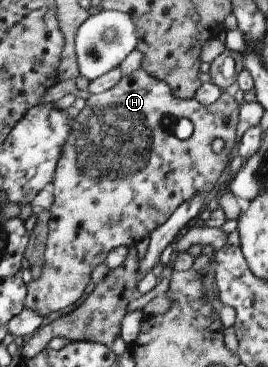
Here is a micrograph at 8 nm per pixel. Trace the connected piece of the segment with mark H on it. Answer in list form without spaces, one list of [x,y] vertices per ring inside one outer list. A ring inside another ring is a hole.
[[[144,68],[134,71],[130,75],[125,75],[112,89],[105,91],[101,94],[94,94],[86,100],[85,106],[79,111],[75,117],[75,122],[71,131],[71,136],[68,138],[63,157],[60,158],[59,167],[56,168],[53,190],[55,193],[55,202],[51,209],[52,219],[49,223],[49,238],[47,241],[47,248],[45,251],[45,264],[44,271],[38,280],[32,279],[28,283],[28,295],[26,300],[26,307],[38,310],[43,316],[50,315],[54,311],[62,311],[70,305],[74,305],[86,291],[86,287],[90,285],[92,273],[96,269],[96,265],[104,265],[108,259],[108,251],[116,249],[118,245],[124,245],[132,248],[136,243],[140,243],[144,237],[150,237],[151,233],[158,229],[162,224],[166,224],[172,214],[182,205],[185,201],[192,199],[199,192],[209,191],[220,173],[224,171],[224,167],[229,163],[230,149],[234,147],[234,139],[236,139],[235,127],[238,118],[238,104],[232,96],[226,92],[221,94],[210,105],[200,103],[195,97],[190,99],[182,99],[175,95],[171,85],[167,81],[154,77],[149,74]],[[188,118],[193,124],[193,133],[185,140],[178,139],[172,131],[172,126],[176,124],[179,119]],[[214,139],[222,139],[223,147],[220,153],[214,153],[210,148],[210,143]]]

